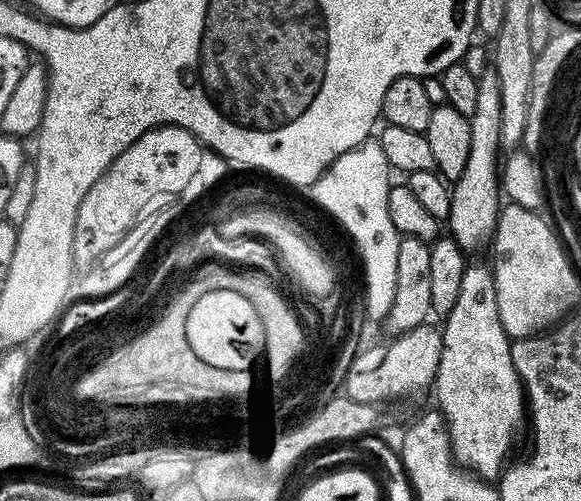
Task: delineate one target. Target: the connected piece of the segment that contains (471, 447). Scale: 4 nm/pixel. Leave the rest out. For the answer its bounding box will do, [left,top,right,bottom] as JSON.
[432,265,528,480]

